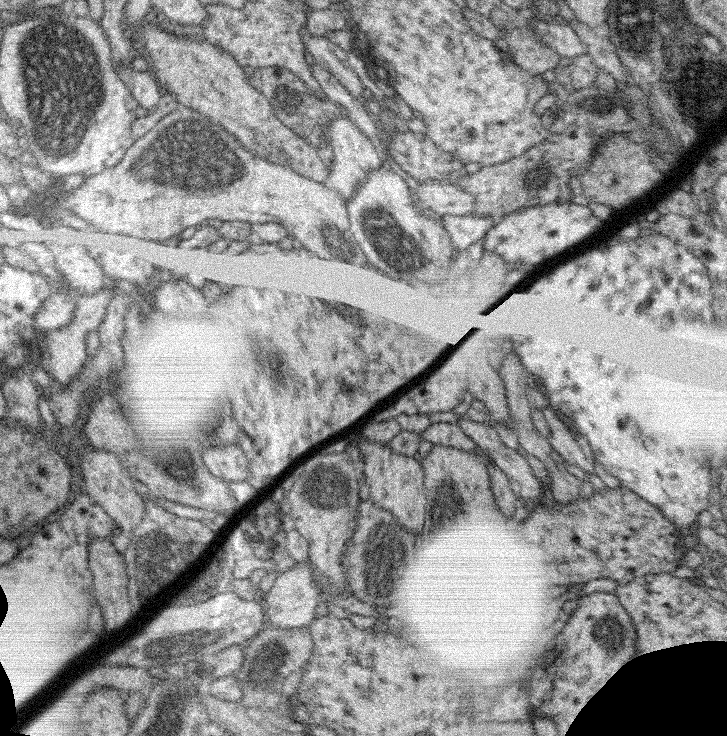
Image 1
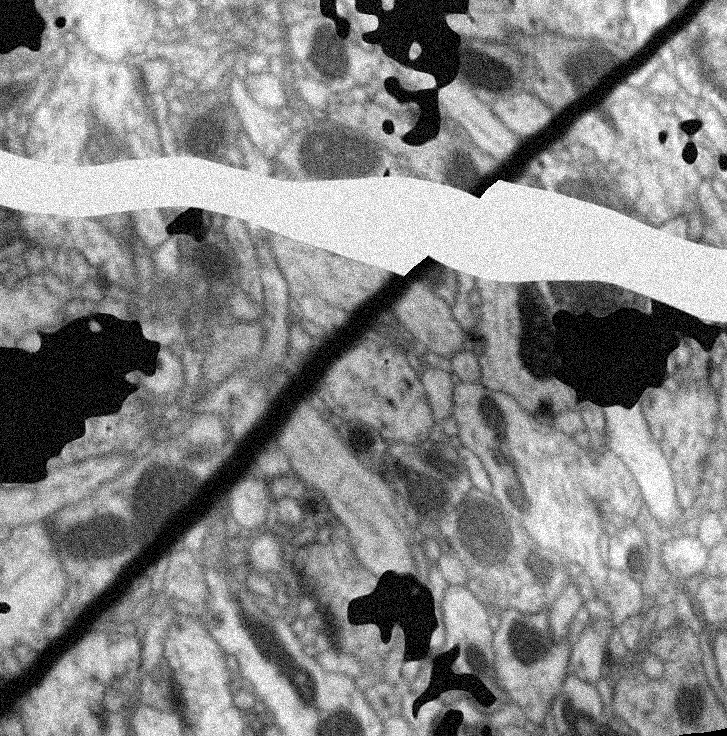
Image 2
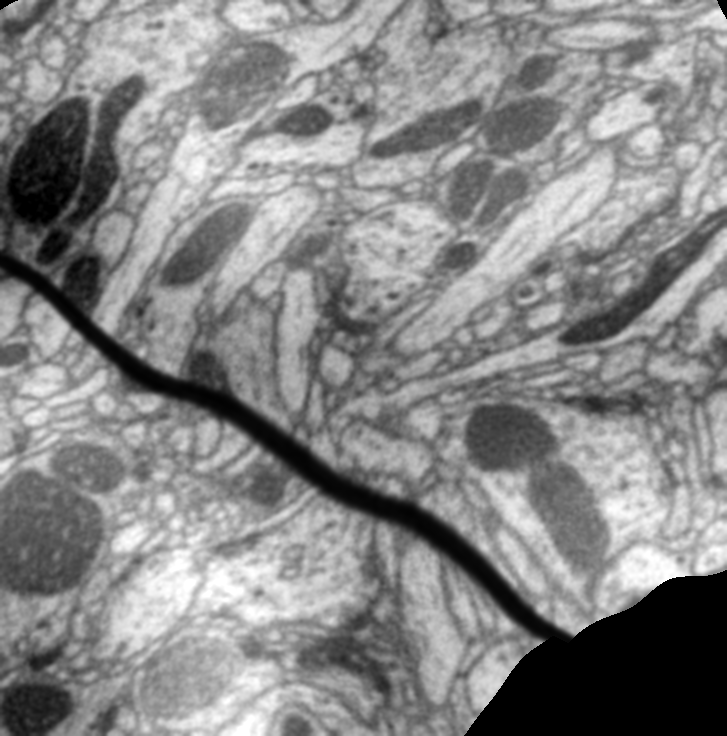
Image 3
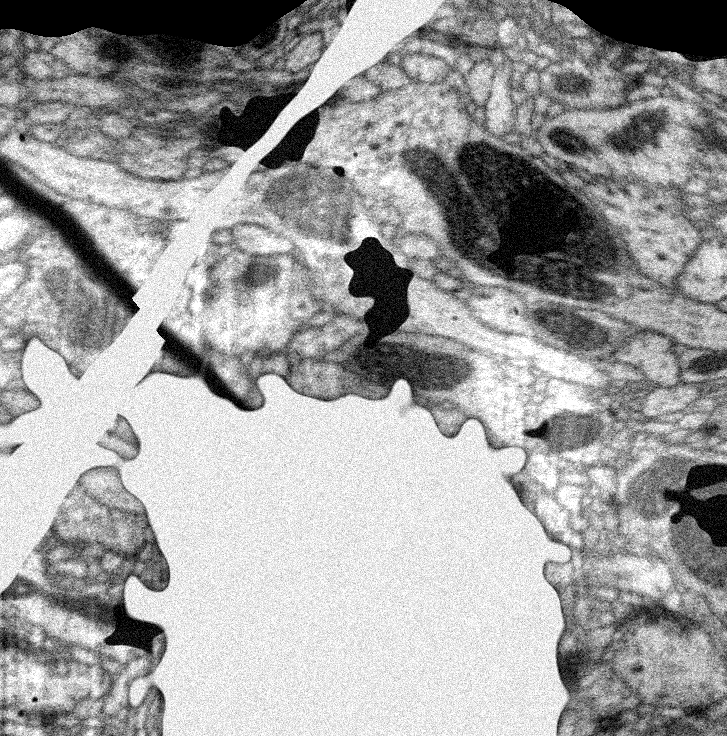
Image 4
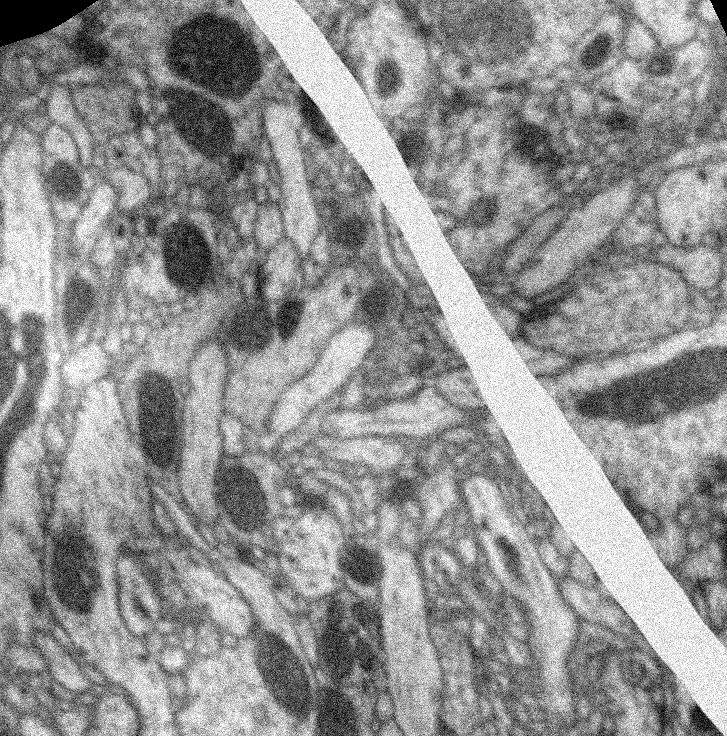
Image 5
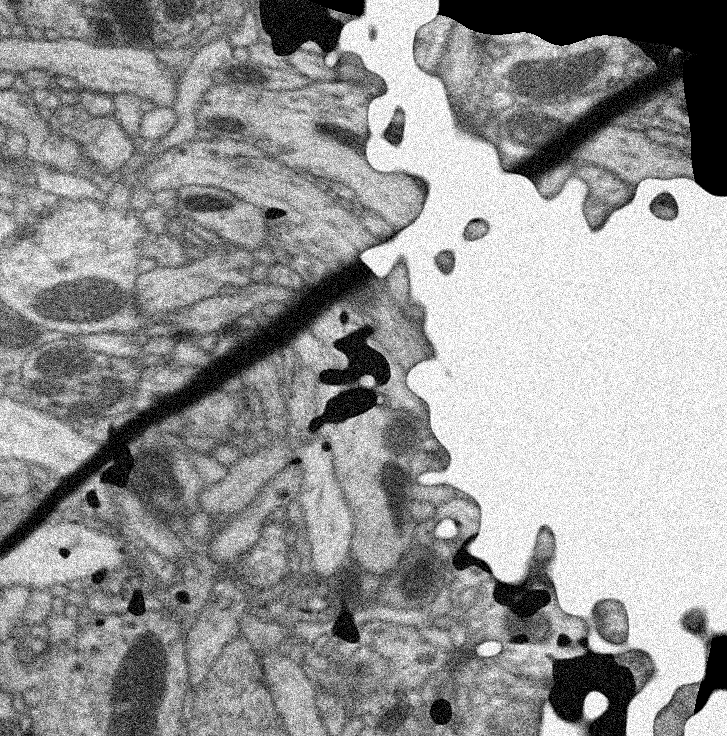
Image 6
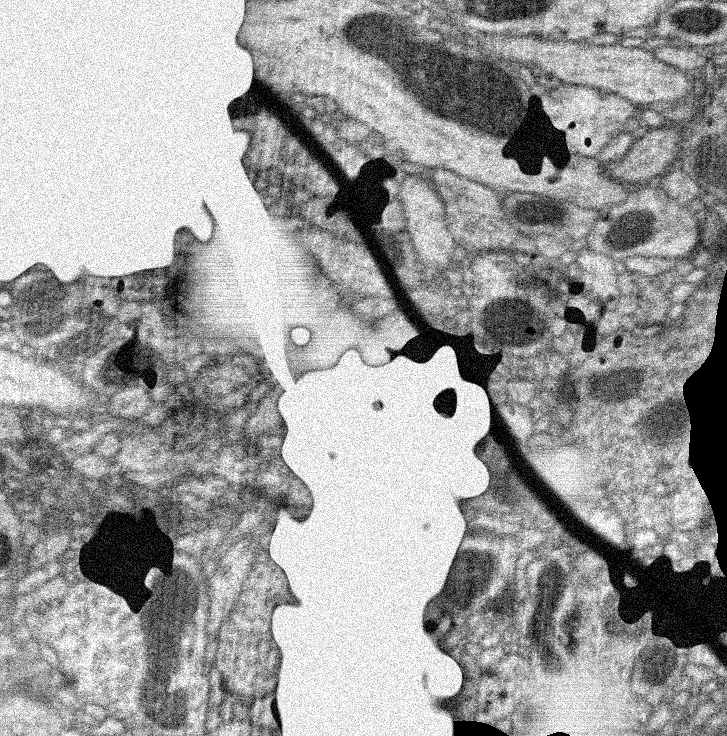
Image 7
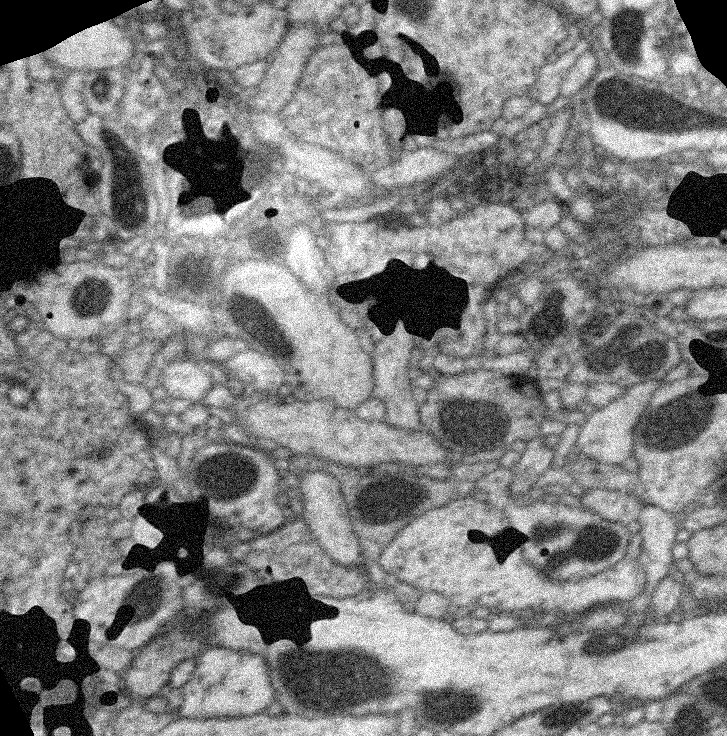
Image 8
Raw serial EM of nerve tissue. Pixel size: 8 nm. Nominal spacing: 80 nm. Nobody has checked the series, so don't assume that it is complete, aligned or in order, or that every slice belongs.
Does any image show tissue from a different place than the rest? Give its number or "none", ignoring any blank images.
1

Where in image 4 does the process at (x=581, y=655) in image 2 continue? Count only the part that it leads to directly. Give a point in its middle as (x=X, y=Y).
(x=0, y=236)

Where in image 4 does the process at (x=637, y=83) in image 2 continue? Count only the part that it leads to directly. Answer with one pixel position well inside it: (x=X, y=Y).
(x=501, y=113)

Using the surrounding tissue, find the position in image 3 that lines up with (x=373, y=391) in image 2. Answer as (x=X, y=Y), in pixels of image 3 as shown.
(x=400, y=250)

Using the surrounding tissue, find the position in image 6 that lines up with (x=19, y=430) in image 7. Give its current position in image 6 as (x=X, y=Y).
(x=19, y=482)

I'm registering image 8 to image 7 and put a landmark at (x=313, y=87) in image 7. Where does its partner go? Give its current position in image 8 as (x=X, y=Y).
(x=484, y=638)

